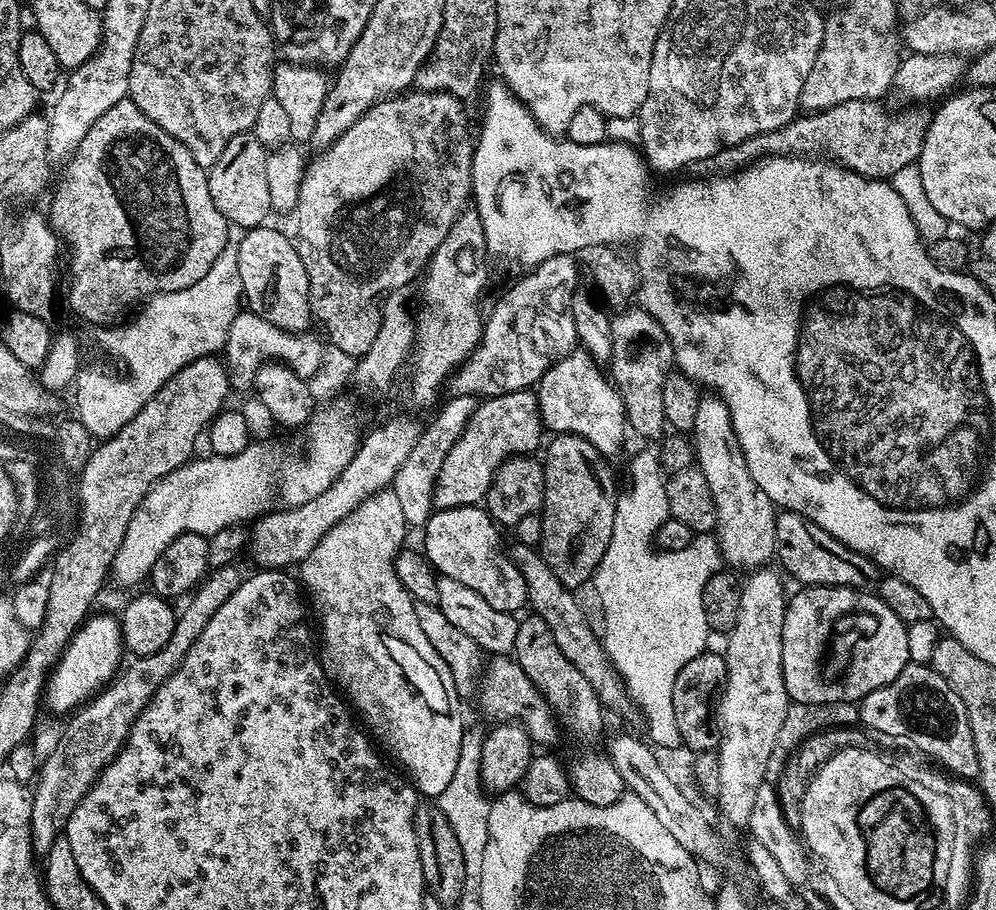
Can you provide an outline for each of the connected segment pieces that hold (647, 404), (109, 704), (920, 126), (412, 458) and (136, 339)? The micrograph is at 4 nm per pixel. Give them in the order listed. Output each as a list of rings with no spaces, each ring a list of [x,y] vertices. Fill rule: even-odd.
[[[632,306],[611,315],[612,356],[610,378],[623,398],[629,426],[644,440],[659,441],[668,430],[662,388],[675,356],[668,335],[643,307]]]
[[[233,562],[215,569],[199,585],[198,591],[191,595],[187,601],[189,604],[184,609],[179,609],[170,642],[166,642],[166,646],[162,646],[158,654],[135,657],[128,669],[124,668],[107,687],[70,718],[73,719],[64,736],[39,769],[38,781],[34,786],[36,792],[33,791],[31,797],[31,840],[35,855],[48,854],[50,846],[67,829],[68,820],[105,765],[120,753],[124,743],[128,741],[128,735],[142,710],[146,710],[156,691],[180,669],[180,663],[184,661],[186,654],[190,654],[190,646],[198,642],[202,630],[206,630],[206,622],[214,618],[218,606],[222,606],[222,602],[226,602],[226,598],[230,598],[230,594],[234,594],[234,590],[242,586],[246,572],[238,565],[239,563]]]
[[[851,100],[850,102],[839,103],[838,106],[827,108],[826,111],[800,114],[790,123],[787,123],[784,127],[779,127],[778,130],[763,132],[760,135],[755,135],[754,138],[746,139],[745,142],[736,143],[734,146],[726,147],[719,151],[718,154],[712,156],[710,159],[699,160],[689,165],[689,173],[693,173],[695,179],[705,179],[712,175],[733,175],[744,167],[751,167],[758,160],[767,159],[769,156],[827,156],[832,159],[835,163],[842,165],[843,167],[849,168],[852,171],[858,173],[860,176],[864,176],[868,179],[887,179],[892,177],[902,170],[903,166],[917,163],[921,154],[921,148],[924,145],[925,134],[927,132],[929,121],[928,116],[922,112],[908,112],[902,116],[892,116],[888,114],[882,107],[879,101],[864,101],[864,100]]]
[[[452,396],[448,400],[436,418],[423,427],[423,432],[416,438],[406,462],[402,462],[398,474],[390,485],[390,491],[396,495],[398,503],[402,505],[402,518],[410,526],[424,527],[432,517],[434,511],[432,499],[442,464],[446,462],[446,454],[450,454],[454,442],[460,440],[469,419],[478,410],[478,400],[474,396]]]
[[[217,264],[194,286],[182,292],[162,292],[159,296],[152,297],[143,307],[144,313],[137,320],[129,319],[123,326],[112,326],[107,329],[104,344],[112,356],[117,356],[128,367],[128,376],[140,388],[148,388],[149,393],[154,393],[163,388],[165,382],[173,380],[186,364],[203,356],[210,356],[225,347],[226,337],[235,320],[232,312],[220,304],[220,280],[225,271],[223,265]]]

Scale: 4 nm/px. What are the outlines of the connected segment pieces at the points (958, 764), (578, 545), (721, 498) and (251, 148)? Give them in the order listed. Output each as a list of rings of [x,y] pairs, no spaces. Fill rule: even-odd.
[[[909,662],[886,686],[866,694],[859,701],[860,724],[865,729],[873,728],[884,736],[909,736],[916,740],[916,748],[933,756],[949,768],[953,777],[972,782],[979,777],[980,763],[974,750],[974,734],[970,734],[970,718],[962,698],[928,664]]]
[[[556,434],[551,437],[552,445],[548,453],[542,456],[544,466],[544,506],[542,519],[544,533],[539,546],[539,553],[544,557],[550,569],[557,575],[562,586],[579,590],[584,583],[591,581],[596,575],[596,568],[602,562],[606,550],[610,546],[610,538],[614,534],[614,518],[616,517],[616,497],[618,487],[612,477],[612,468],[607,459],[586,438]]]
[[[704,394],[697,402],[697,422],[694,429],[696,464],[706,474],[718,510],[715,535],[718,537],[721,557],[736,568],[760,570],[776,555],[777,509],[772,499],[754,482],[746,467],[746,458],[740,449],[730,412],[720,397]]]
[[[255,135],[251,140],[237,140],[236,137],[230,138],[226,150],[222,150],[218,162],[214,162],[214,166],[207,169],[210,198],[214,198],[214,206],[218,206],[218,210],[223,214],[229,225],[236,227],[237,224],[240,230],[258,228],[267,221],[264,219],[270,216],[272,206],[270,202],[269,183],[266,182],[267,158],[269,153],[269,149],[263,148],[256,140]]]

